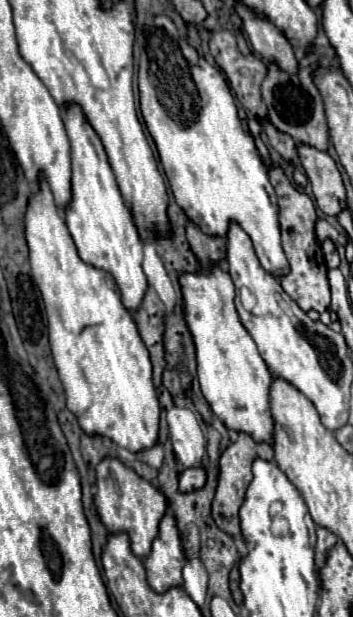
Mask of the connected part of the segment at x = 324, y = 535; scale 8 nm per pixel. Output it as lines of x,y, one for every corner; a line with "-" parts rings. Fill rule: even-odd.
317,527
317,545
315,545
315,563
317,563
317,569
323,567
325,563
325,555
327,551
337,543
337,535
331,533
329,529
325,527

